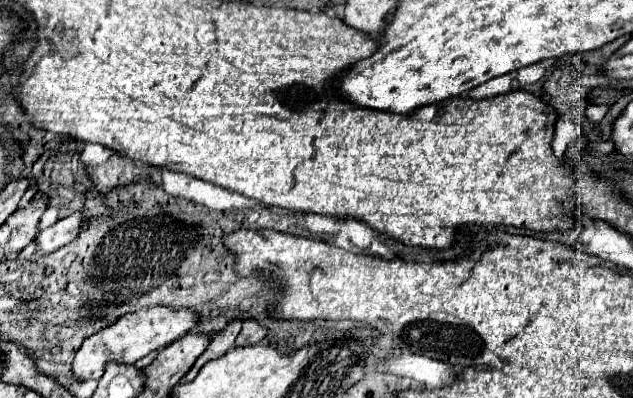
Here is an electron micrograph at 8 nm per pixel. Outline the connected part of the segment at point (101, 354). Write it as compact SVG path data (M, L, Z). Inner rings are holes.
M157 305L157 307L147 307L147 309L127 313L127 315L119 317L113 325L93 333L91 337L87 337L83 341L83 345L79 347L75 361L73 361L73 373L79 381L101 379L107 361L135 363L137 359L145 357L153 349L165 347L171 341L183 337L183 333L189 333L197 323L199 323L199 313L195 313L193 309L187 309L187 307L173 309L169 305Z

